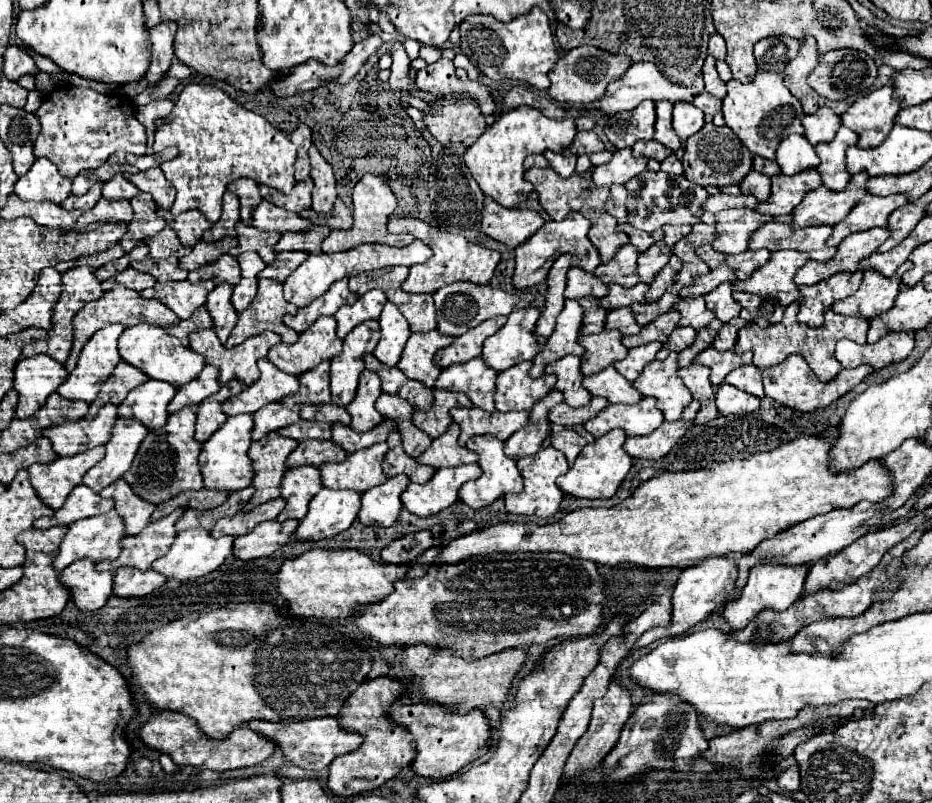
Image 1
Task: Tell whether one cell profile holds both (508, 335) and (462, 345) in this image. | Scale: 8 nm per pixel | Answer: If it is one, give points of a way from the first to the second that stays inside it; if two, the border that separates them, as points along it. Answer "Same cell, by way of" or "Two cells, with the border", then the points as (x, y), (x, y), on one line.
Two cells, with the border (482, 356), (482, 347), (485, 343), (485, 340), (489, 336), (495, 334), (497, 330), (500, 330), (507, 323), (508, 316)

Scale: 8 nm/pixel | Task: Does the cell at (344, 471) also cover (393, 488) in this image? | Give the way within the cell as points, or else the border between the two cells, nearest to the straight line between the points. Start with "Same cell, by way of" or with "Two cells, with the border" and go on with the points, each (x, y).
Two cells, with the border (362, 493), (379, 484), (383, 484), (383, 482), (388, 480), (388, 477)

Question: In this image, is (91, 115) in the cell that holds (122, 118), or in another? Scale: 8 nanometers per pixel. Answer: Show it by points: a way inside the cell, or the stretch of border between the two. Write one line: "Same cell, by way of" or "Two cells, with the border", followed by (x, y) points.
Same cell, by way of (120, 116), (99, 122)

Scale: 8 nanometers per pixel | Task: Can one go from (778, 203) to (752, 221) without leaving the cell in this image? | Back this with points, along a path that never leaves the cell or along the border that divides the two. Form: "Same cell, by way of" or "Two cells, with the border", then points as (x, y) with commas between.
Two cells, with the border (756, 209), (758, 213), (766, 214), (770, 217), (792, 214)

